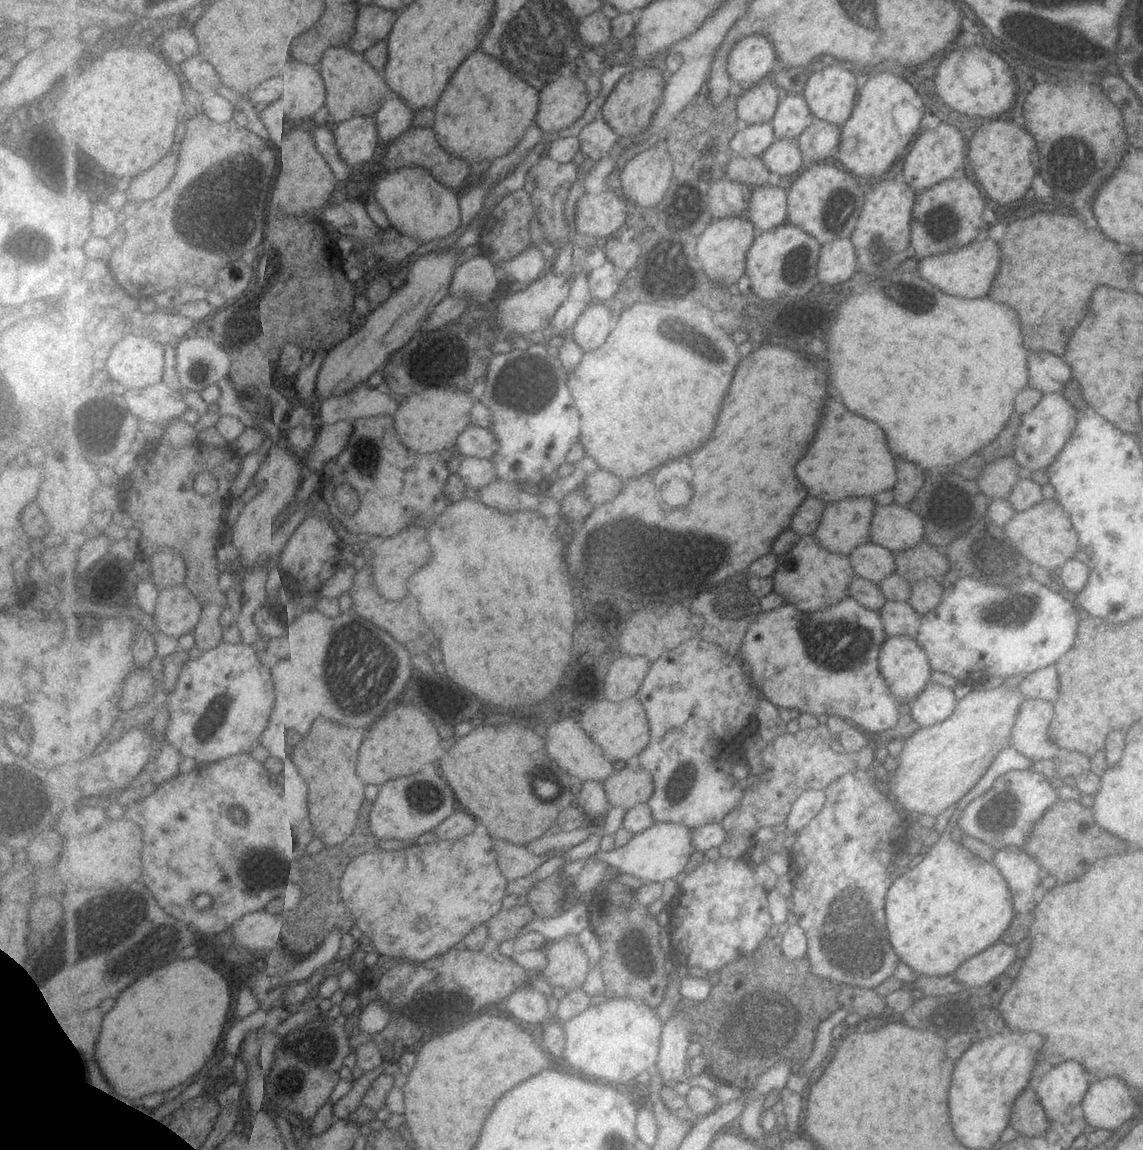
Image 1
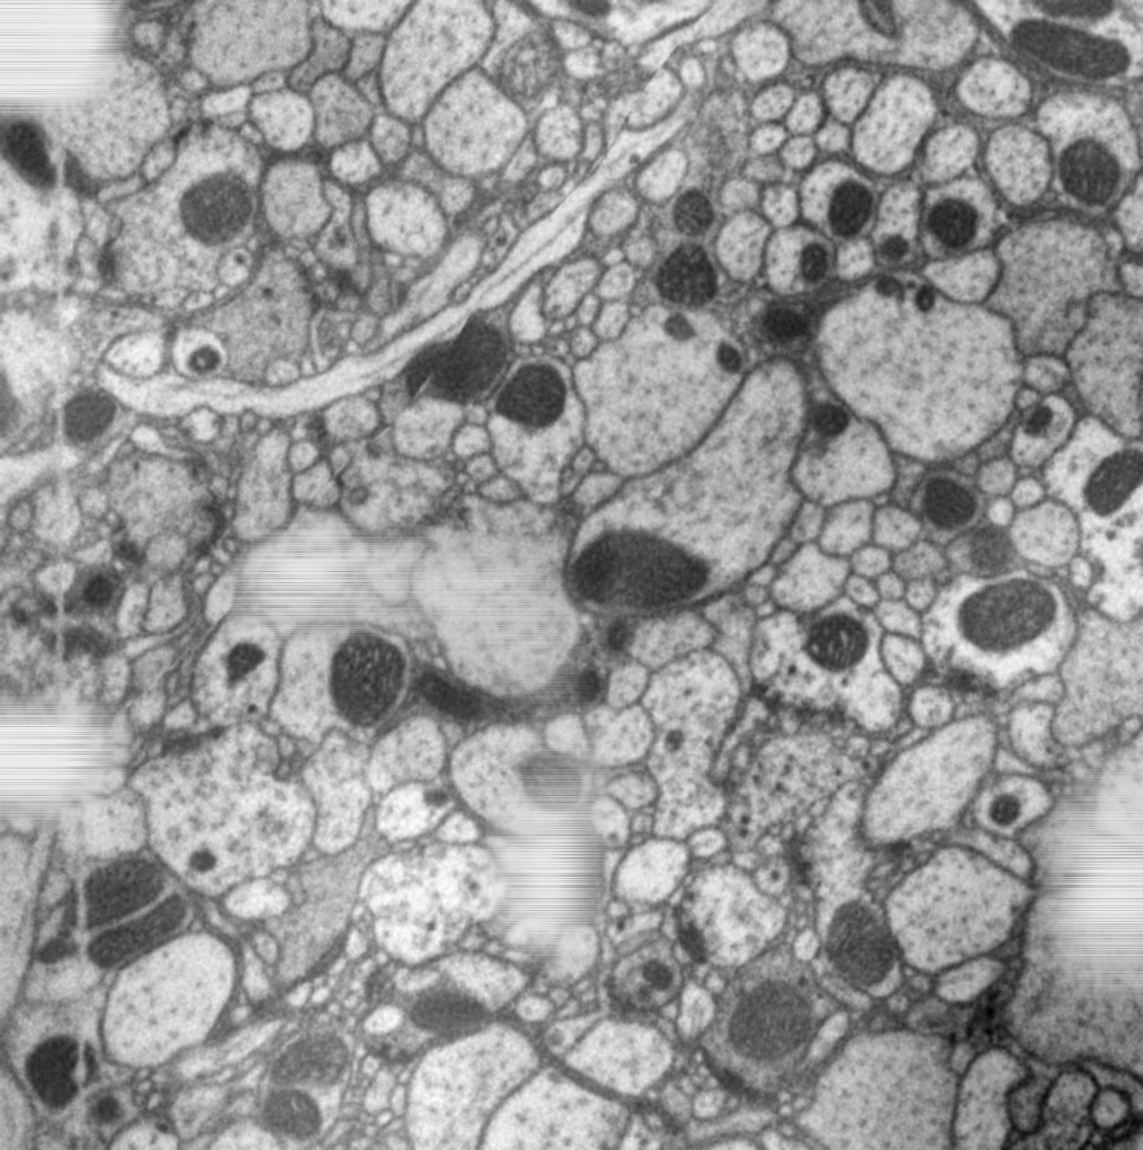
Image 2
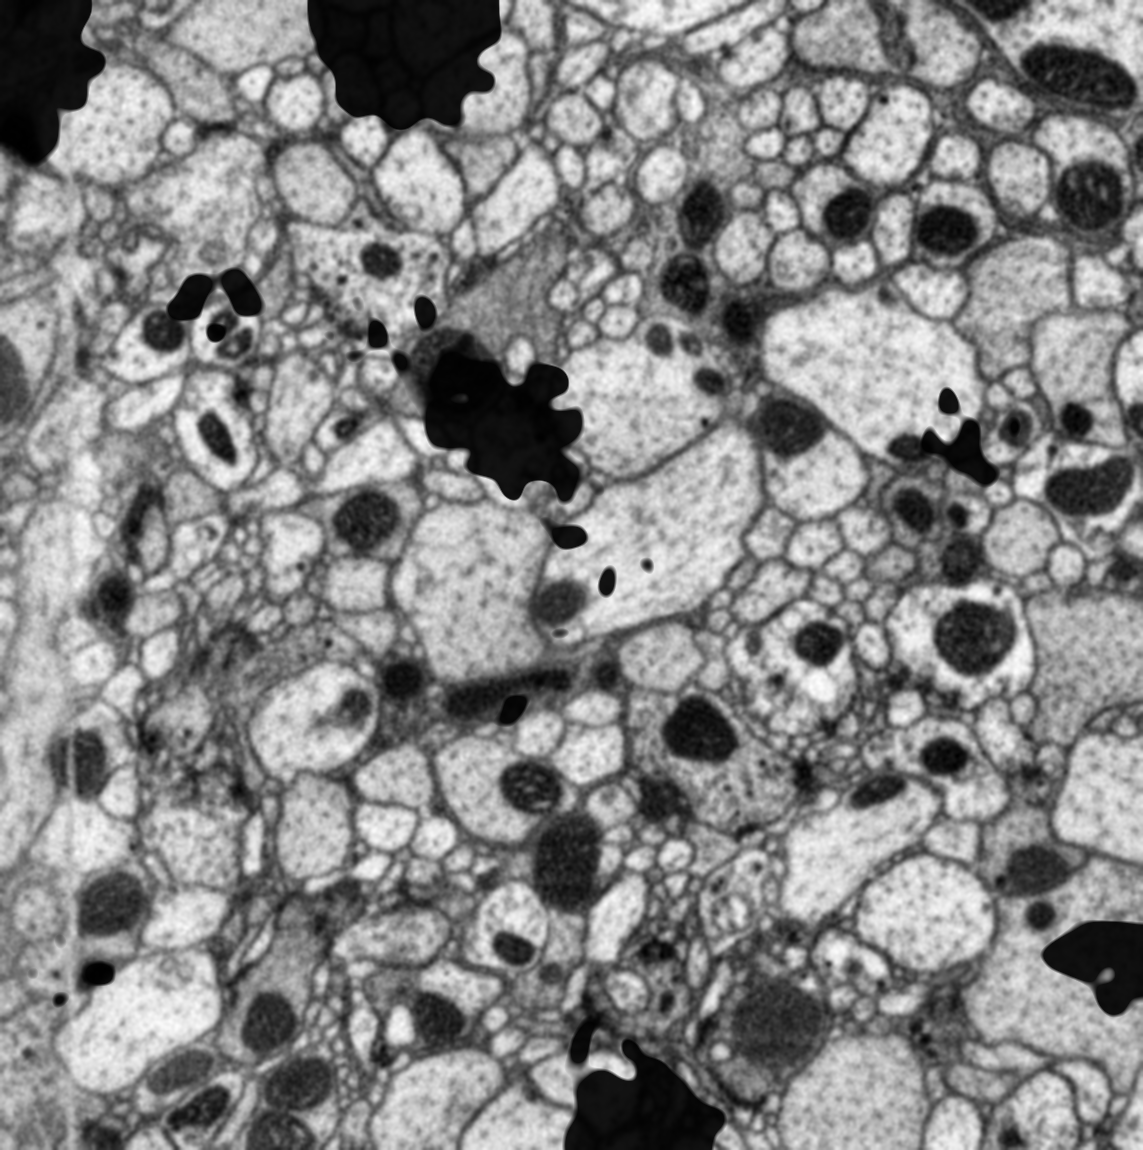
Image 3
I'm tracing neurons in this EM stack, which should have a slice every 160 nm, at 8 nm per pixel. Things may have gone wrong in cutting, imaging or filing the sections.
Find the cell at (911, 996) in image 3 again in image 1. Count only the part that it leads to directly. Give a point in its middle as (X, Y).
(980, 970)

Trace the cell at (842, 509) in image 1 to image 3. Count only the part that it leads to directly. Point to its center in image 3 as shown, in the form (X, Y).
(814, 544)

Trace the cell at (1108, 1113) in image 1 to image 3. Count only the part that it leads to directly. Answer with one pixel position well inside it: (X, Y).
(1093, 1091)

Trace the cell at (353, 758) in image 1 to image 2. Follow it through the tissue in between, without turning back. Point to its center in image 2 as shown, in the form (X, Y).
(336, 773)

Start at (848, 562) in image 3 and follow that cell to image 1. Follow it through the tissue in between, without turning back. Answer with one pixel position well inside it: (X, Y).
(871, 562)

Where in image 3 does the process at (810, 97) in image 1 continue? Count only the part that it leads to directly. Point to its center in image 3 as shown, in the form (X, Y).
(844, 100)

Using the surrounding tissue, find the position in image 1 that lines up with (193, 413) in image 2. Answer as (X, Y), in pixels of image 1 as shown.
(203, 417)

